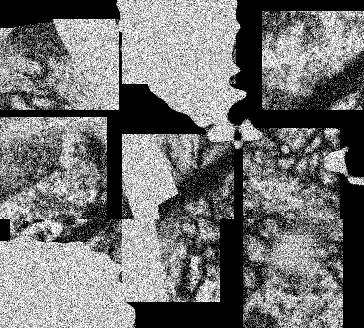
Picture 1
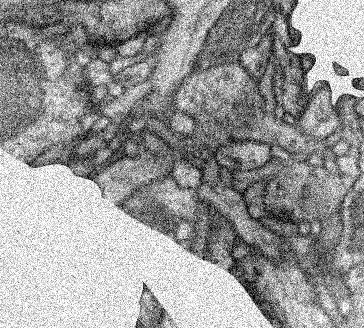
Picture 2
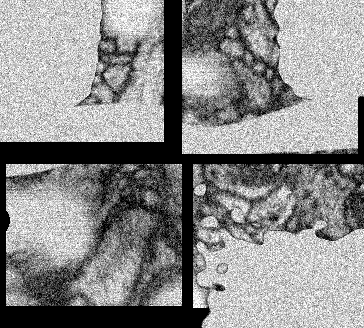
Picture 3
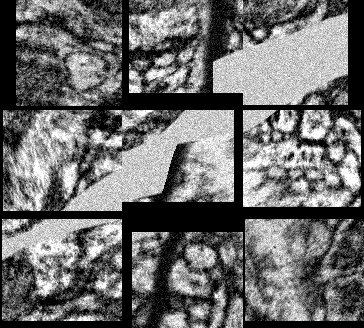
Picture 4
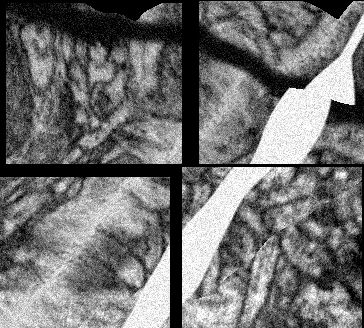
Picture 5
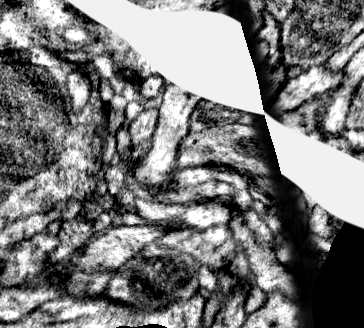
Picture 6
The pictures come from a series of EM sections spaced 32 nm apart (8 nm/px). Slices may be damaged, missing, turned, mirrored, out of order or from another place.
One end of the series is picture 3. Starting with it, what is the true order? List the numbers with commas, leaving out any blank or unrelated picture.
3, 1, 6, 2, 4, 5

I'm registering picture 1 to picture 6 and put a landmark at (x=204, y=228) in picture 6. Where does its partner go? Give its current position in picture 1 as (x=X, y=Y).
(x=195, y=218)

